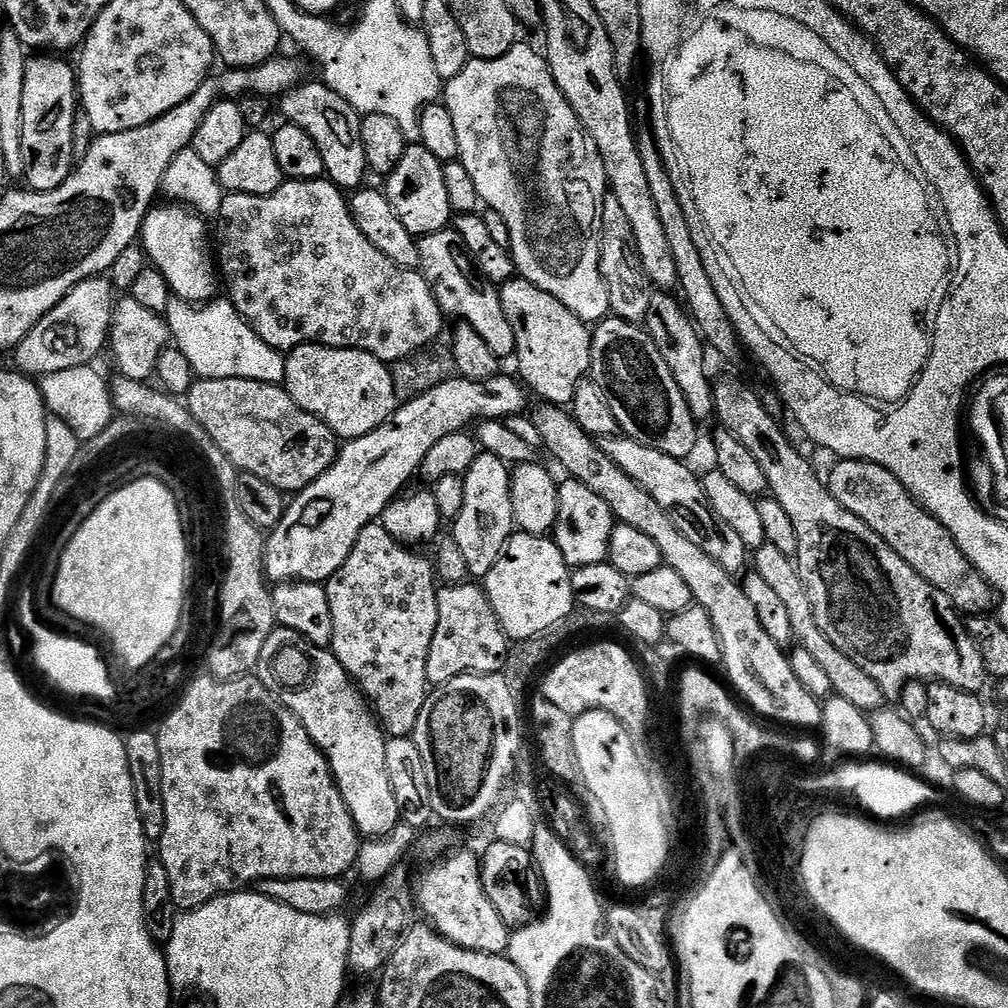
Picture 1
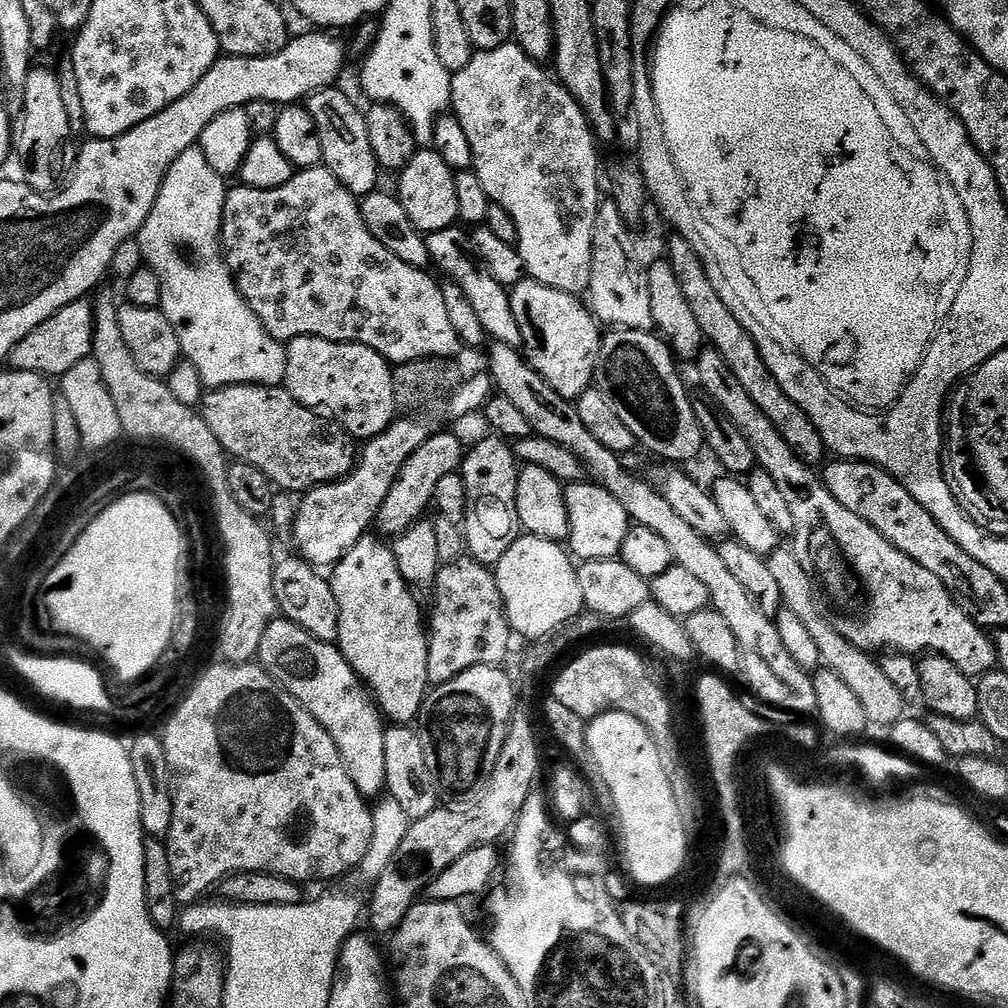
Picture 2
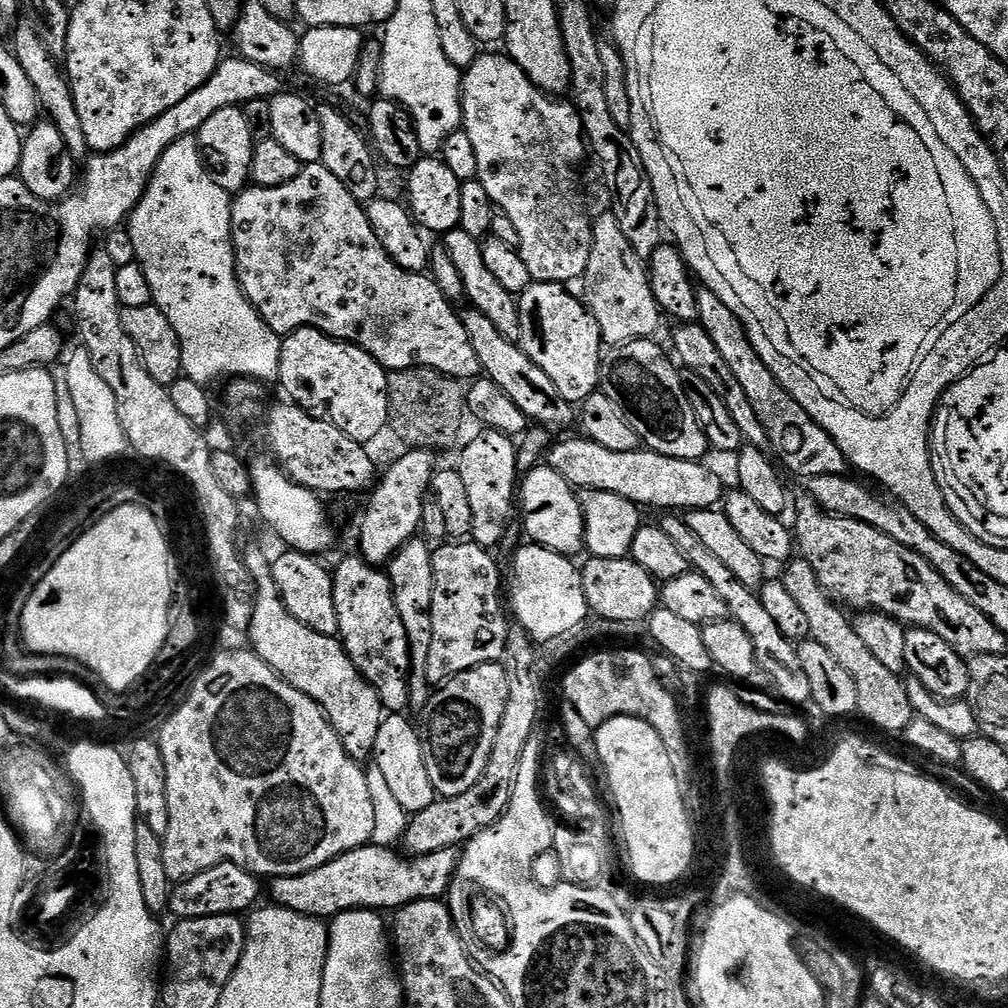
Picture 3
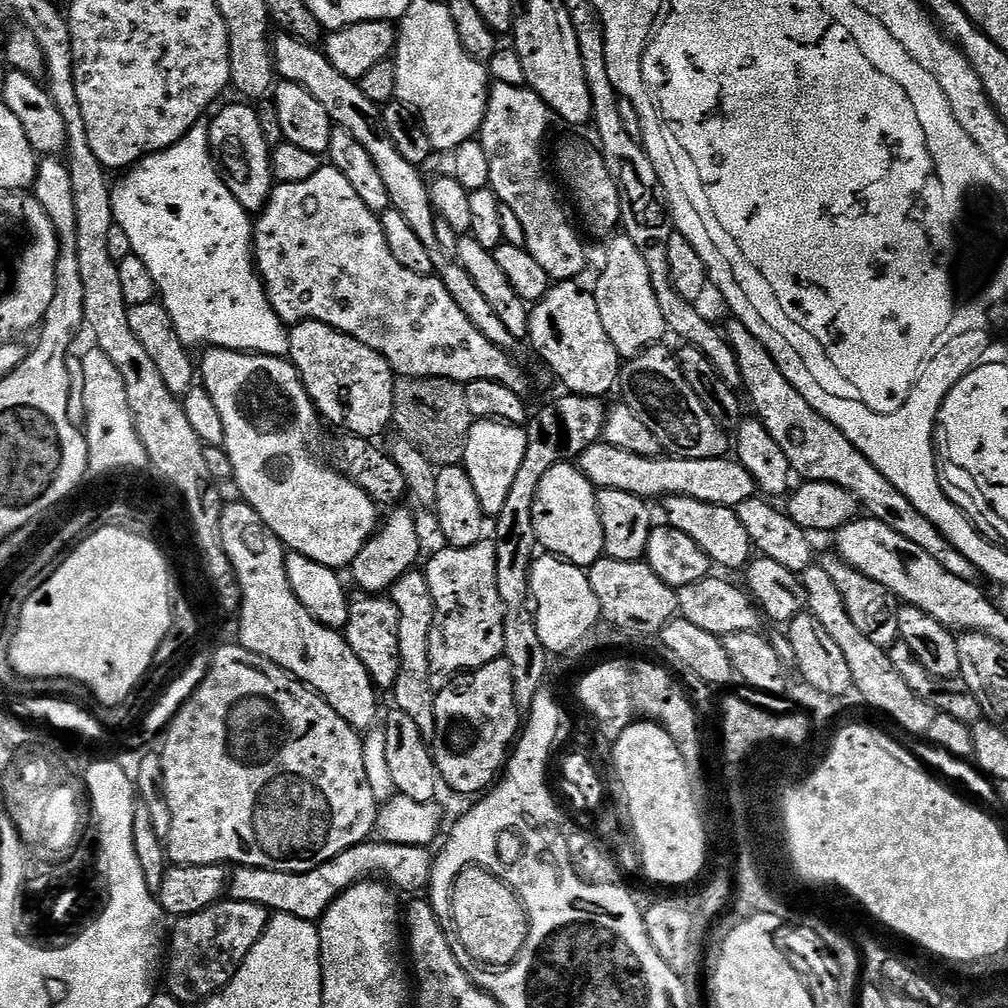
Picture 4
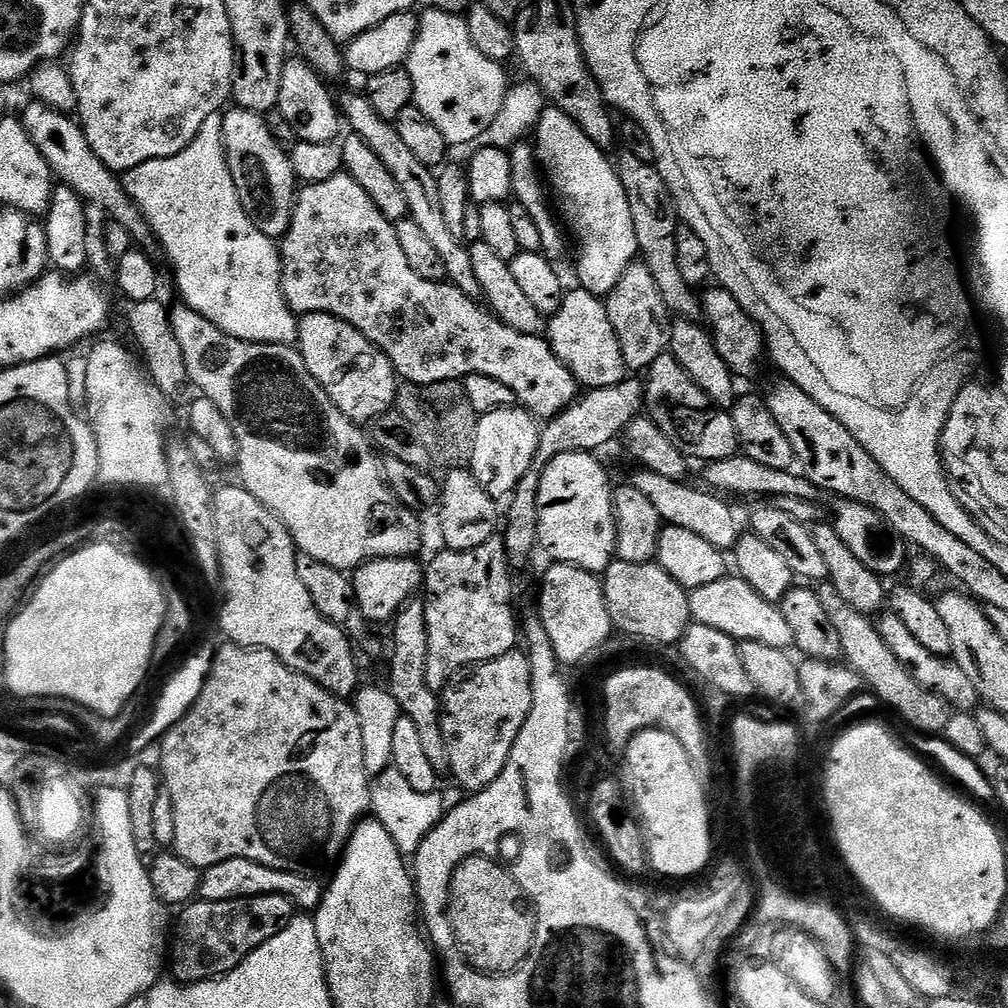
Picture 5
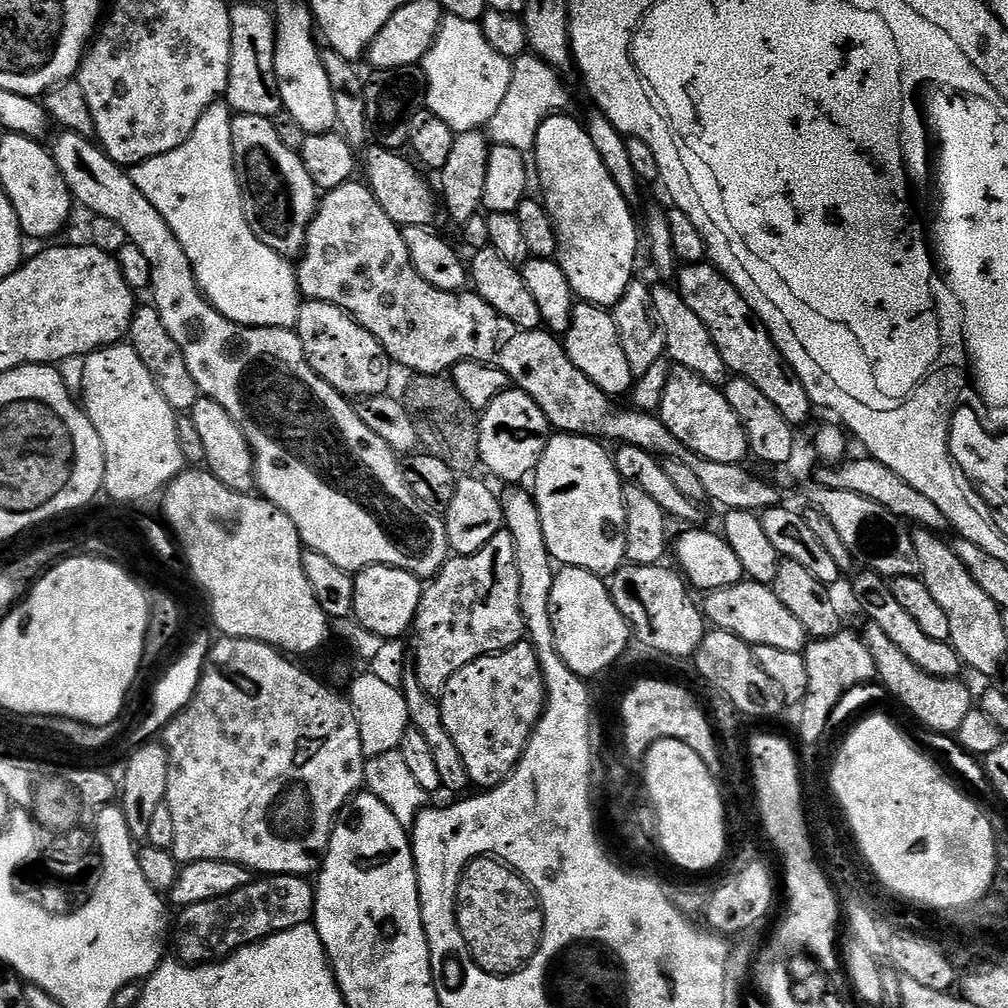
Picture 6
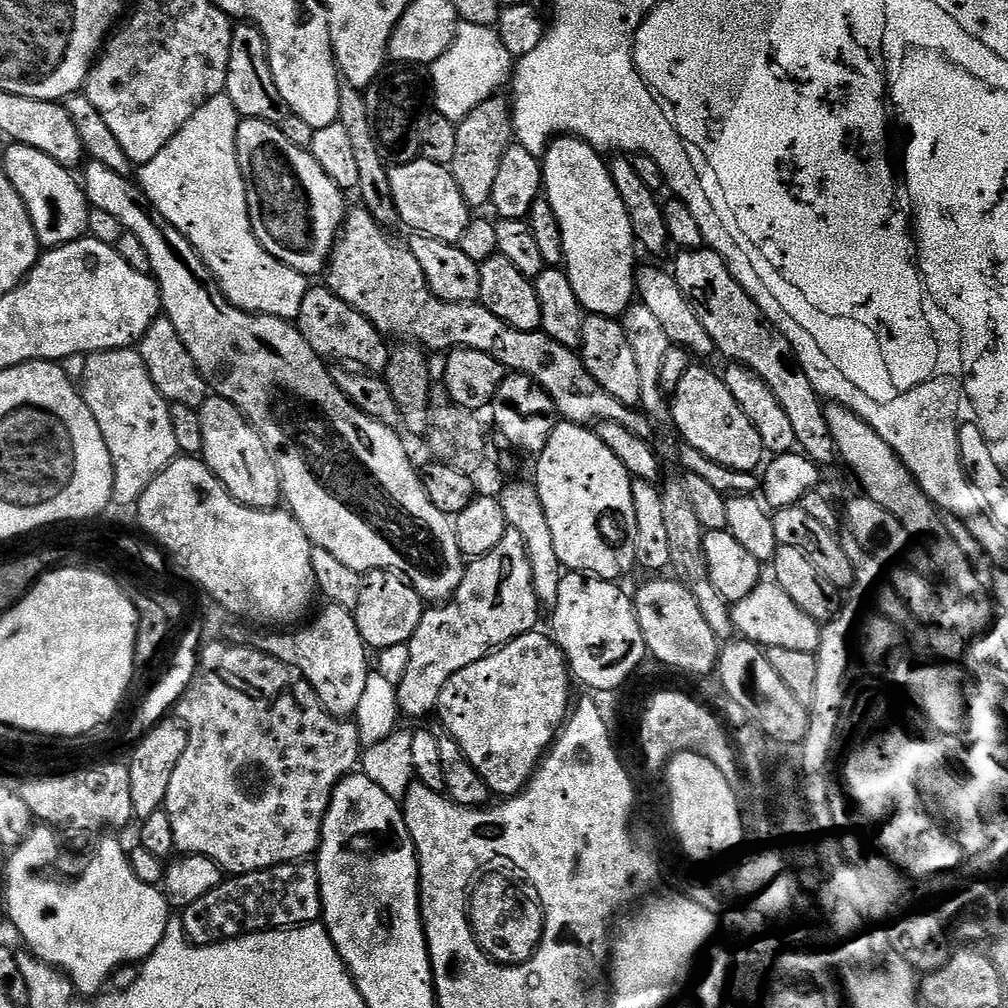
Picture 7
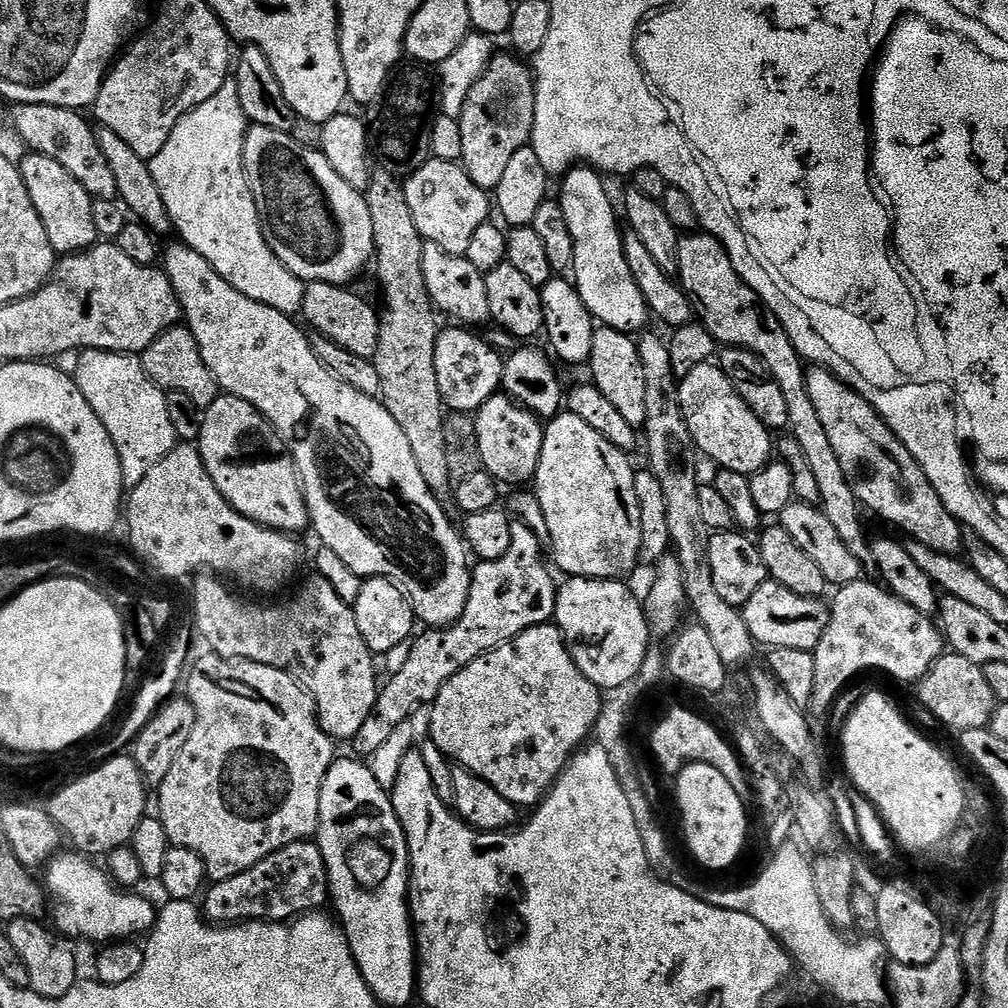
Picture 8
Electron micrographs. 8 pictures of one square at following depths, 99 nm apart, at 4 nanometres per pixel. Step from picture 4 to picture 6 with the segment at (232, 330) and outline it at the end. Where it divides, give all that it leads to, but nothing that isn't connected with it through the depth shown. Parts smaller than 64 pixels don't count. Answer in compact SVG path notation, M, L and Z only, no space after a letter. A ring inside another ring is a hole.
M227 103L212 104L204 111L202 118L198 118L198 126L194 126L190 138L182 142L182 146L143 160L141 164L131 165L130 175L134 186L138 186L138 190L150 198L154 210L158 210L158 214L166 218L170 230L174 230L174 238L178 238L186 258L190 258L201 292L222 315L230 318L230 322L238 322L243 328L295 329L302 303L296 268L289 257L279 256L270 250L270 246L266 246L258 234L250 230L250 222L246 222L242 190L234 162L233 115Z

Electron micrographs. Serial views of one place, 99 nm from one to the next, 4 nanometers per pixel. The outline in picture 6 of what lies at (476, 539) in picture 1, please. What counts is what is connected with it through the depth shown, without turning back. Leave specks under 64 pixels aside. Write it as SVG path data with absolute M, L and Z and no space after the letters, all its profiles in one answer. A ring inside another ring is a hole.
M512 386L508 391L498 394L494 402L485 408L480 421L480 463L489 468L504 482L520 482L523 476L531 477L548 445L550 425L546 414L519 388Z

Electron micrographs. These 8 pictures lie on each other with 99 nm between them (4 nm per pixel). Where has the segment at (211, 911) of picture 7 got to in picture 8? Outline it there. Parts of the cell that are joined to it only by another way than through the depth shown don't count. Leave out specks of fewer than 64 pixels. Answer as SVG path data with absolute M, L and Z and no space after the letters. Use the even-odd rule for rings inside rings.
M296 840L290 846L282 846L282 850L250 866L250 870L234 874L234 878L215 881L203 893L203 900L203 915L216 926L245 922L288 922L294 914L315 913L330 900L328 871L320 845L308 840Z

